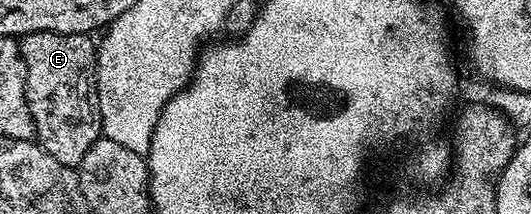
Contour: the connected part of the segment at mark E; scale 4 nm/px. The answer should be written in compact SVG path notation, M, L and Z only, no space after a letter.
M37 31L36 33L25 33L18 38L19 50L23 56L25 63L25 75L27 76L27 102L29 103L29 111L33 115L33 123L35 124L35 137L38 144L43 146L45 151L49 151L49 155L53 155L53 159L57 159L57 163L65 163L72 167L78 167L81 159L85 159L85 151L89 151L89 147L93 147L95 140L101 136L101 122L97 112L97 101L93 94L97 89L97 45L96 42L86 33L50 33L49 31Z

